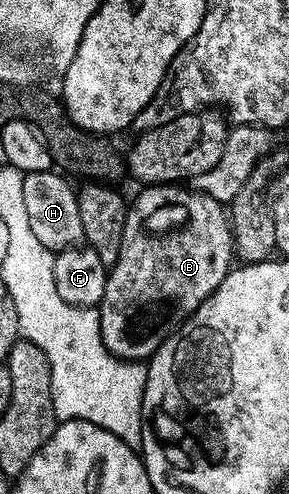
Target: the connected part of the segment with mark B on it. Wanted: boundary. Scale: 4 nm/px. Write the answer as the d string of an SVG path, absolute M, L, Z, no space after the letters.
M147 185L142 188L143 192L136 197L127 208L127 220L125 221L125 233L121 237L121 249L114 265L107 272L107 284L103 300L99 302L99 332L103 343L108 351L117 359L128 361L147 361L154 355L155 351L168 339L186 319L221 285L228 271L233 267L233 244L231 241L231 224L228 212L224 204L217 202L203 191L196 191L187 185Z

